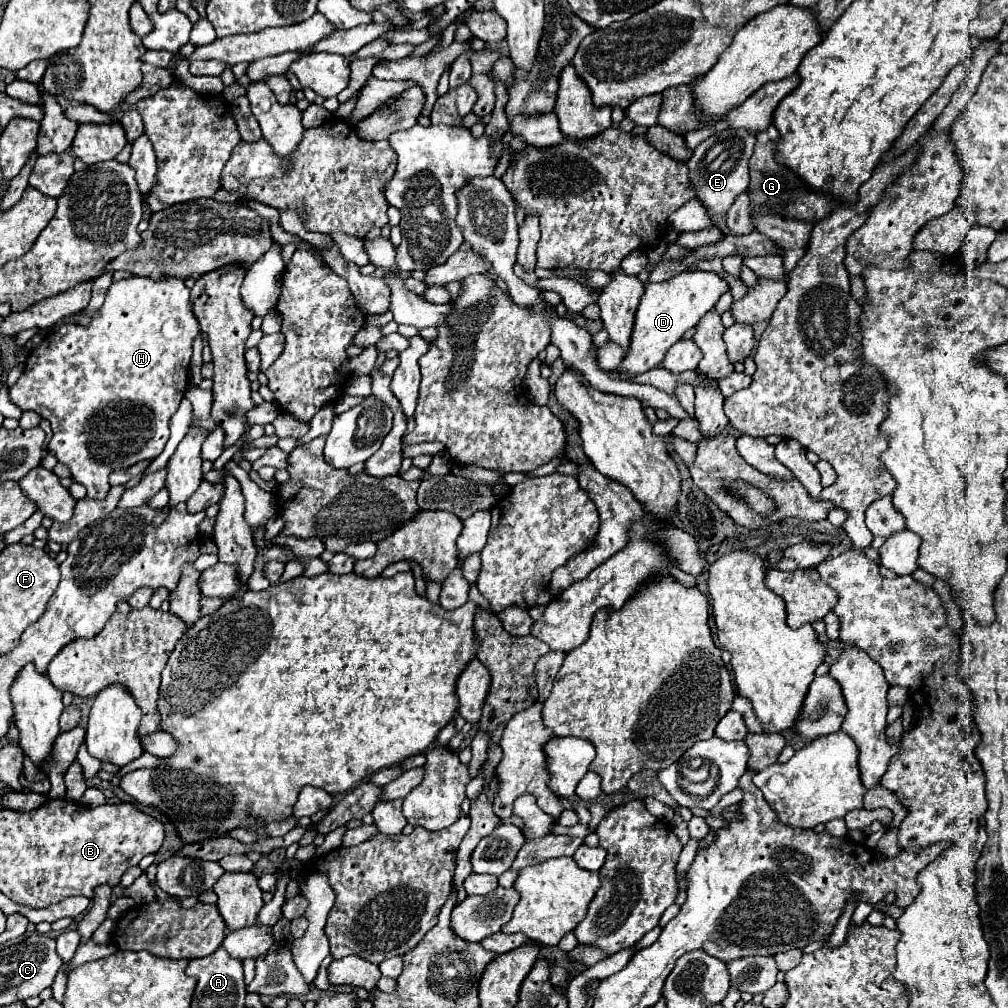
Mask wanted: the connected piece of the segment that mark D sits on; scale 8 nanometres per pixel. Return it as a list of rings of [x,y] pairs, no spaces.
[[[687,270],[683,274],[677,274],[675,278],[661,282],[661,284],[647,284],[645,294],[641,298],[641,304],[635,312],[633,332],[631,332],[631,344],[625,352],[623,364],[615,368],[613,372],[621,376],[639,376],[643,372],[649,372],[657,368],[667,350],[687,332],[691,330],[701,316],[705,316],[719,300],[723,292],[727,292],[729,286],[725,280],[721,280],[713,272],[699,272],[699,270]]]

